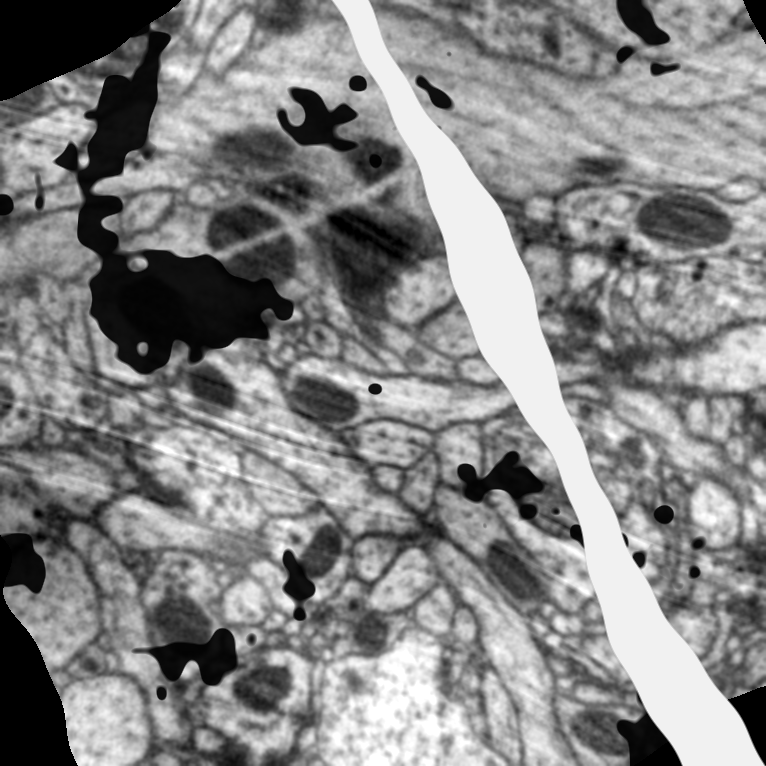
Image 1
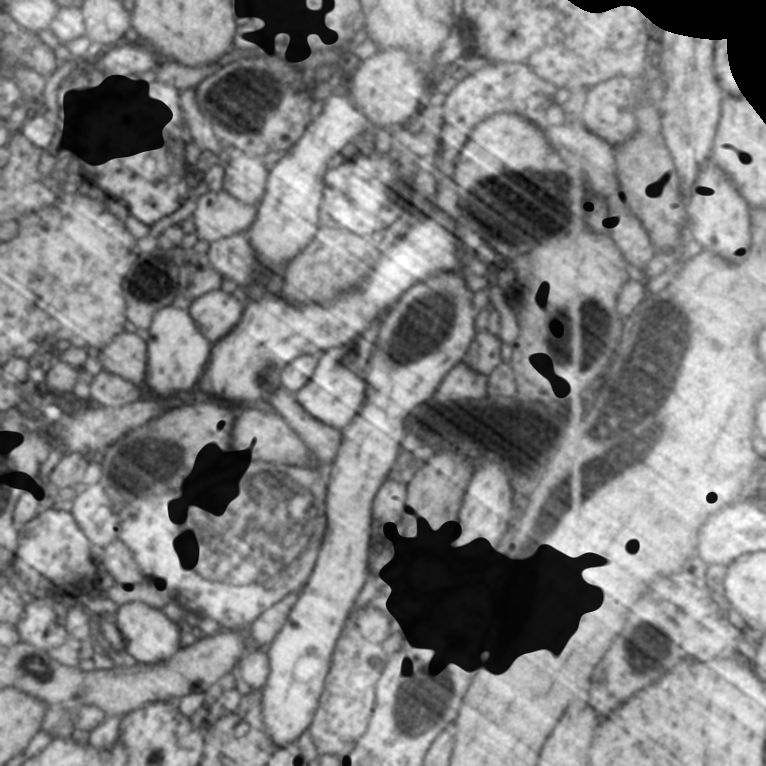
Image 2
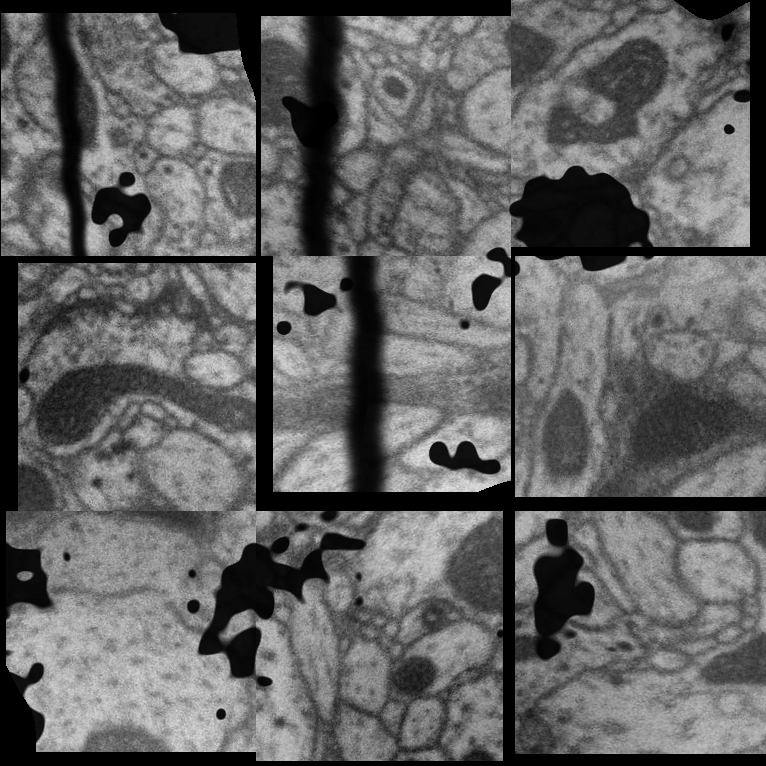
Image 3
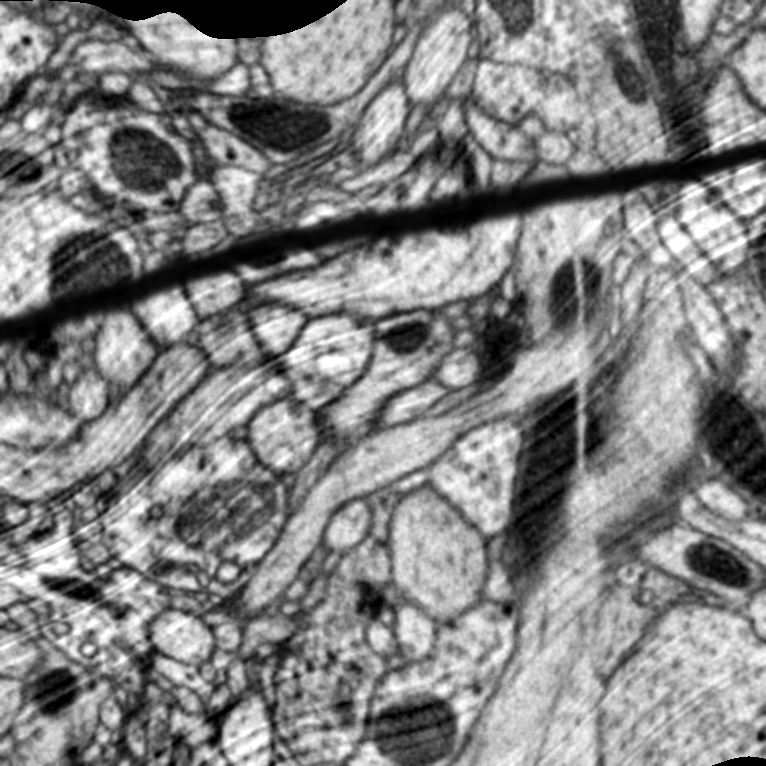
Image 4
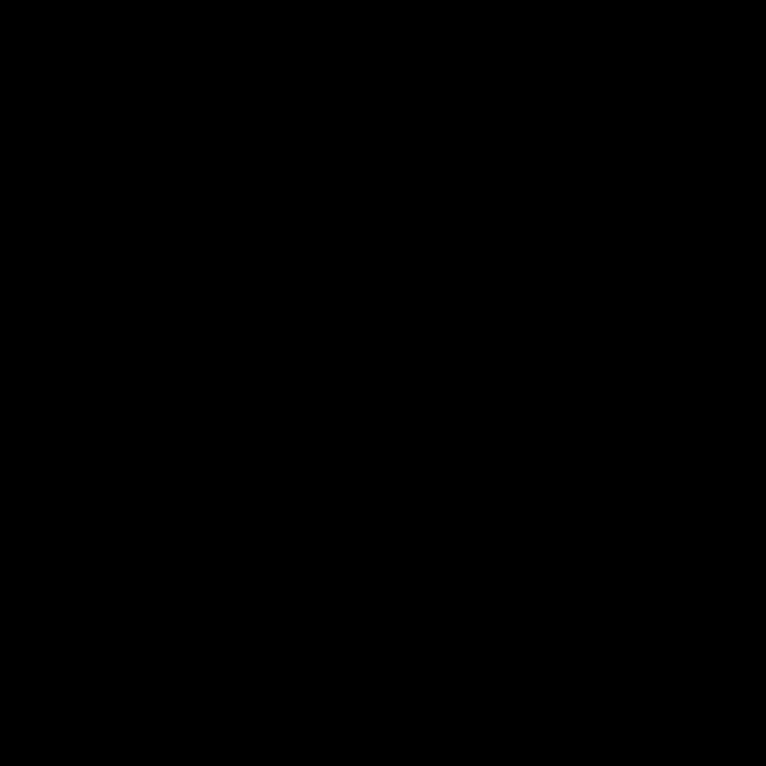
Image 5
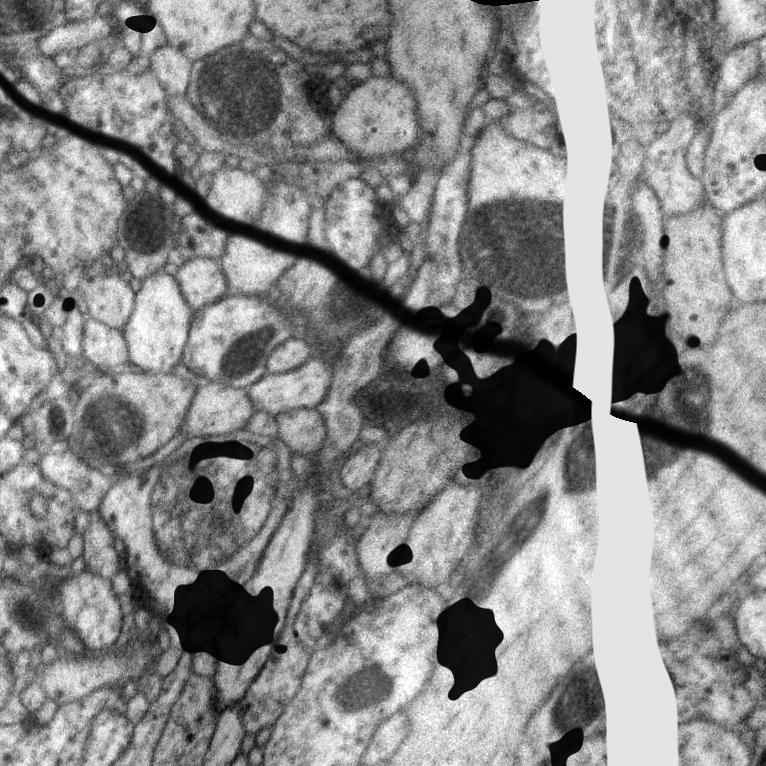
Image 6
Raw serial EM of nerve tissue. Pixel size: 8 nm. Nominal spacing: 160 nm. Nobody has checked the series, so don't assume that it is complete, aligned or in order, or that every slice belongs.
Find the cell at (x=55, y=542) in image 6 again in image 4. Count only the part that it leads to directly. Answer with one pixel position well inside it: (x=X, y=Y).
(x=112, y=614)

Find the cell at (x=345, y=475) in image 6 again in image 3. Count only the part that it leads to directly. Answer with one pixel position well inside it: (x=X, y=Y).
(x=217, y=368)

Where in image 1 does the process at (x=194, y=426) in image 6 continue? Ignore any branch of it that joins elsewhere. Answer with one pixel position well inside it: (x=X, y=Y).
(x=457, y=446)

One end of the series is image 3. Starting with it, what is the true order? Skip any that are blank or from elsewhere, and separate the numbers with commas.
3, 4, 1, 2, 6

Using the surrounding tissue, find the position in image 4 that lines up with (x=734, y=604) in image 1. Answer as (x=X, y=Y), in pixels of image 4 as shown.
(x=83, y=607)

